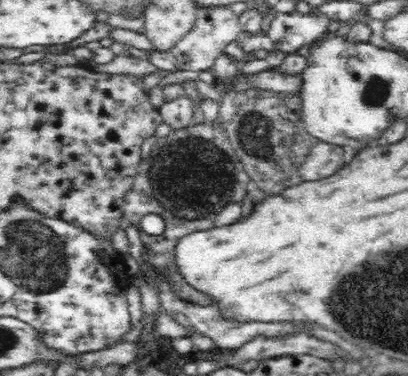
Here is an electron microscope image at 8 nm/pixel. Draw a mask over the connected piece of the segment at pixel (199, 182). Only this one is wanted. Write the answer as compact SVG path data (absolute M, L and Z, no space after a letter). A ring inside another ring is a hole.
M204 120L202 123L174 129L168 136L160 137L144 162L138 166L132 188L122 195L122 212L126 223L134 225L139 231L150 252L150 260L160 274L169 274L172 246L180 236L184 236L184 232L212 228L212 224L230 224L236 220L240 202L236 202L234 186L238 180L232 174L232 165L239 161L238 158L219 121ZM148 214L164 219L166 228L162 234L152 236L141 229L140 221Z

